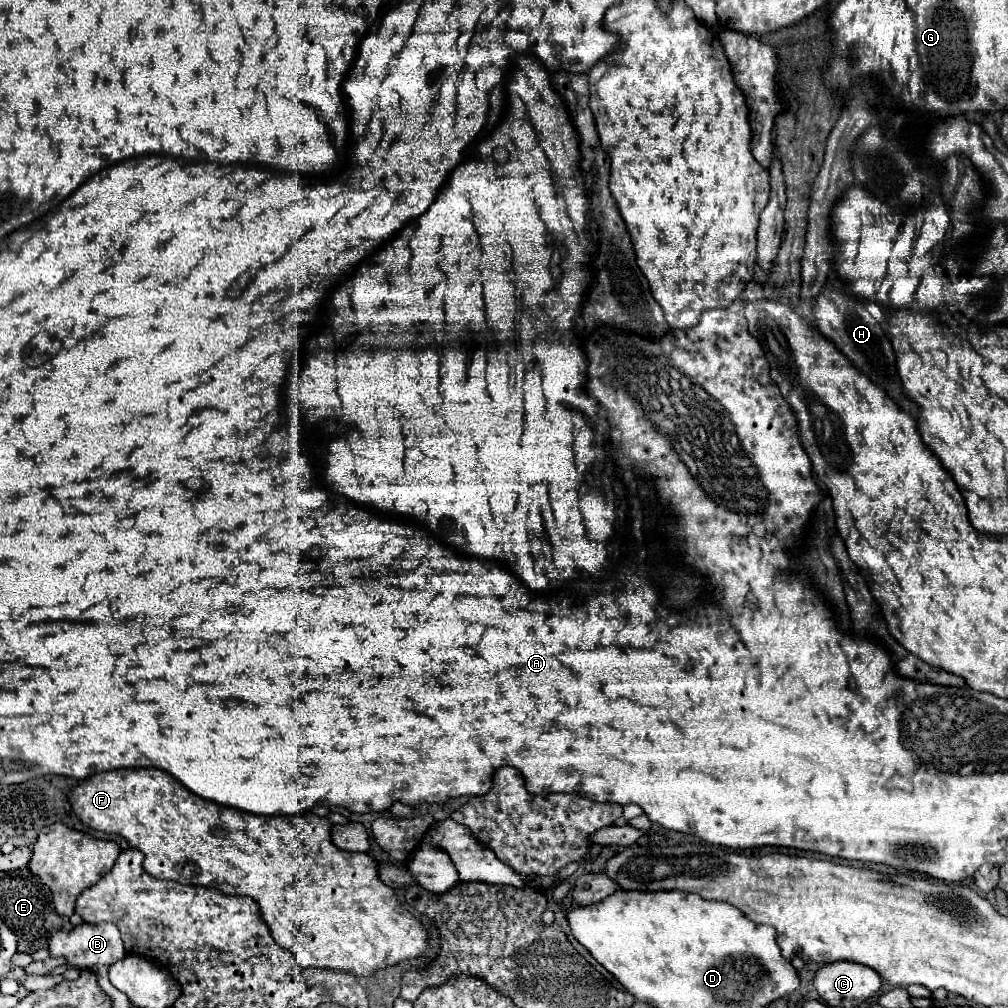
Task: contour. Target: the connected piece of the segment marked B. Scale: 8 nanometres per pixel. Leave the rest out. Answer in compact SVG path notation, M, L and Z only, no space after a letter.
M80 924L76 928L72 928L70 932L58 930L52 938L50 938L50 956L60 958L64 956L68 960L68 964L78 966L78 968L90 968L90 966L112 966L116 960L124 958L124 944L120 940L120 932L116 928L116 924Z

